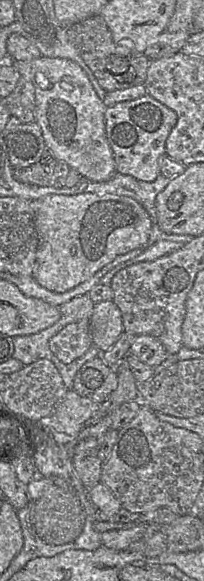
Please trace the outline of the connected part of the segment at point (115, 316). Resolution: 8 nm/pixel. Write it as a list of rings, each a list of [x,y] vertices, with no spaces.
[[[112,300],[96,303],[89,320],[92,343],[108,351],[123,333],[122,314]]]

